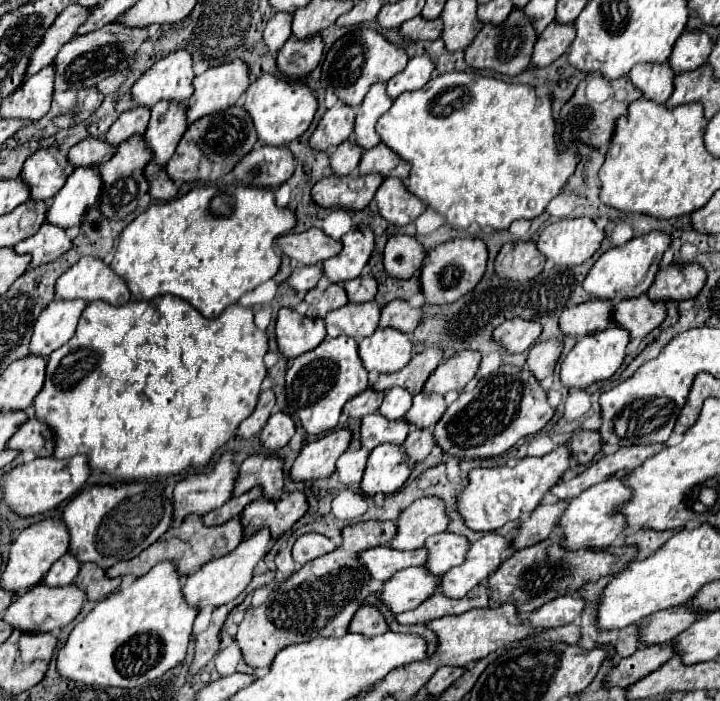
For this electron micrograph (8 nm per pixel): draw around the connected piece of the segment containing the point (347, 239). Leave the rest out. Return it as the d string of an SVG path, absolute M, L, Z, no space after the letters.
M367 226L367 236L365 230L349 230L341 238L341 242L343 250L321 264L325 276L331 282L347 282L351 278L357 278L375 248L373 230L369 226Z

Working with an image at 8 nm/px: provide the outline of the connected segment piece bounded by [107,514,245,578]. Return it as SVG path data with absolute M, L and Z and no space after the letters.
M189 514L181 524L173 526L163 538L159 538L153 546L149 546L149 550L141 552L137 558L129 560L129 562L119 562L117 566L111 566L107 570L107 576L125 576L125 574L135 574L135 576L143 576L147 574L155 564L169 560L173 564L177 564L181 574L189 574L191 570L219 558L221 554L229 554L229 550L233 550L237 546L237 542L241 542L245 536L243 526L241 526L241 518L231 518L229 522L221 524L221 526L205 526L201 522L201 516L197 514Z

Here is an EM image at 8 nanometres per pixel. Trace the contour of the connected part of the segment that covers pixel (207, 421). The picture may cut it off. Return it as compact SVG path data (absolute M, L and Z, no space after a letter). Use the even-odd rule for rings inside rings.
M157 296L153 300L137 300L125 306L109 306L109 302L91 302L77 324L73 338L57 348L47 362L45 386L35 398L35 418L49 424L55 432L55 458L71 458L77 454L87 454L91 468L111 474L115 480L137 480L161 474L179 474L193 466L205 466L211 456L233 436L239 422L243 422L255 410L259 400L261 382L267 376L263 356L267 354L267 334L253 324L253 310L241 304L227 306L217 318L201 316L189 302L177 296Z

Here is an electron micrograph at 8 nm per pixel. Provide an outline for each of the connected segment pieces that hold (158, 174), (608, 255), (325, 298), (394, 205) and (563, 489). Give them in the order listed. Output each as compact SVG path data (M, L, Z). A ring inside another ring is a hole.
M149 162L145 168L145 176L149 180L149 192L157 200L171 200L177 196L175 182L167 176L163 166L157 166L157 162Z
M653 230L649 234L643 234L643 236L629 240L623 246L607 250L605 254L599 256L599 260L589 270L589 276L585 278L583 288L593 298L609 298L613 302L621 302L625 298L635 298L635 296L645 294L651 288L655 274L659 270L659 254L663 258L669 244L671 244L671 236L667 232Z
M331 284L325 290L319 290L319 288L309 290L307 296L305 296L305 302L309 304L309 310L307 310L309 318L325 318L325 314L329 310L341 308L349 300L347 300L343 284Z
M385 178L375 194L375 202L379 214L395 226L413 222L427 208L419 198L413 198L413 194L405 190L405 184L399 178Z
M663 444L619 448L615 454L603 456L597 462L593 462L585 472L577 474L573 480L557 482L557 486L553 486L553 490L551 490L551 494L555 494L559 500L569 500L569 498L575 498L577 494L581 494L583 490L611 478L611 476L625 478L637 466L641 466L641 462L645 462L649 456L657 454L659 450L663 450Z

